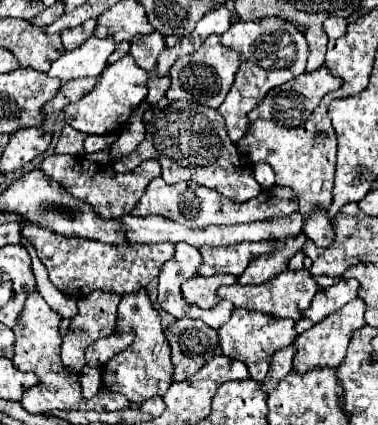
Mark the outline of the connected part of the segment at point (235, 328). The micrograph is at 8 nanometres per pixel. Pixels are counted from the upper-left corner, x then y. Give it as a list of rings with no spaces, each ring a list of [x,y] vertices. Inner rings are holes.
[[[235,309],[229,323],[219,329],[219,345],[223,349],[223,355],[237,359],[237,361],[243,361],[249,369],[251,379],[259,382],[265,378],[269,371],[271,355],[277,349],[289,347],[295,337],[297,337],[297,331],[295,331],[291,319],[275,321],[263,313],[247,311],[247,309]]]

